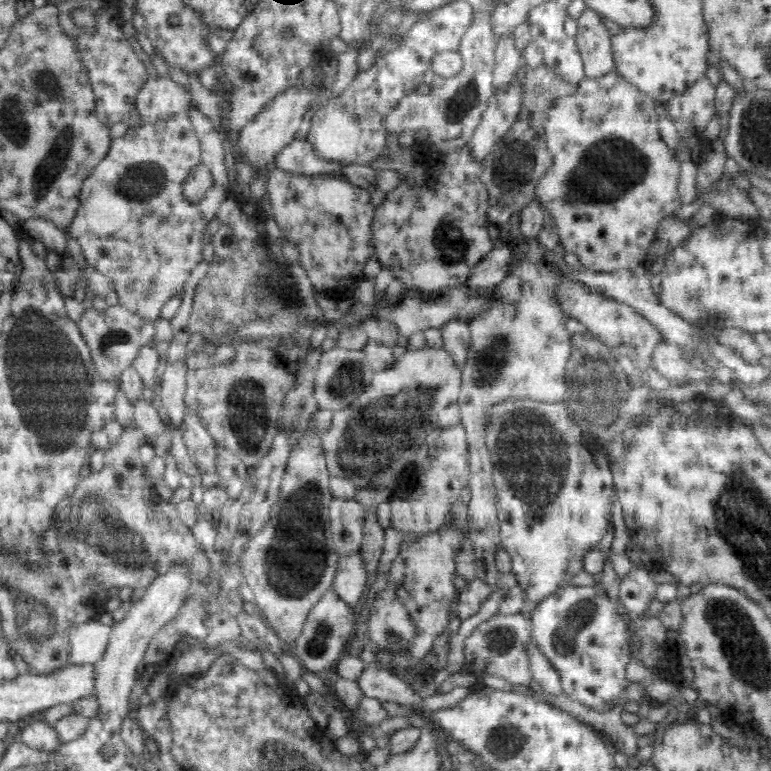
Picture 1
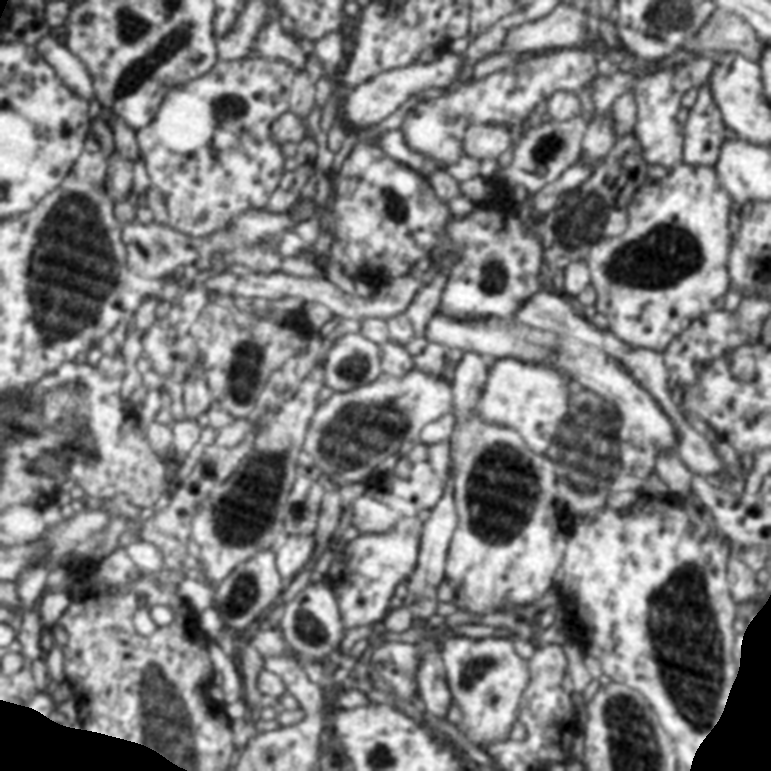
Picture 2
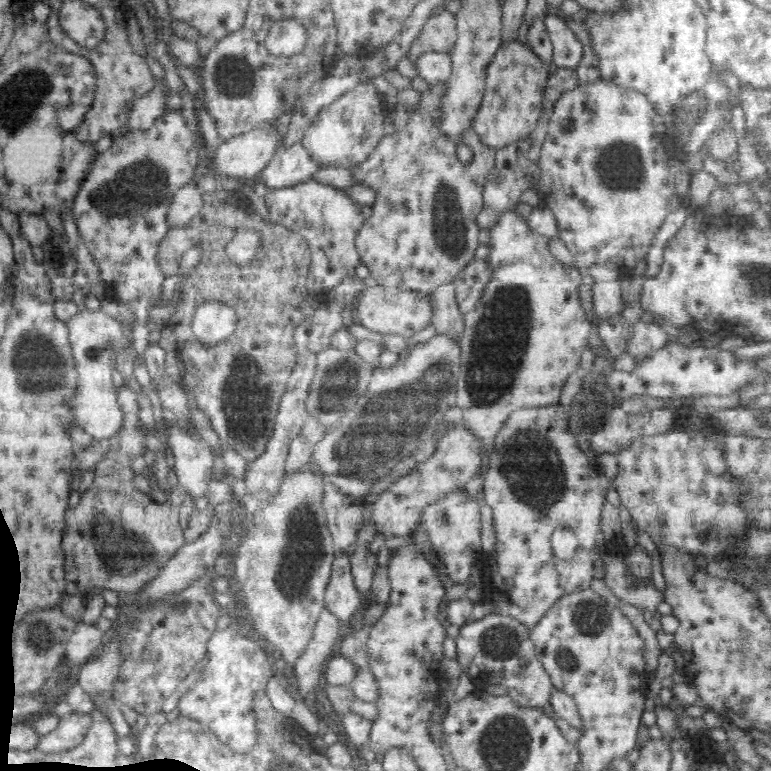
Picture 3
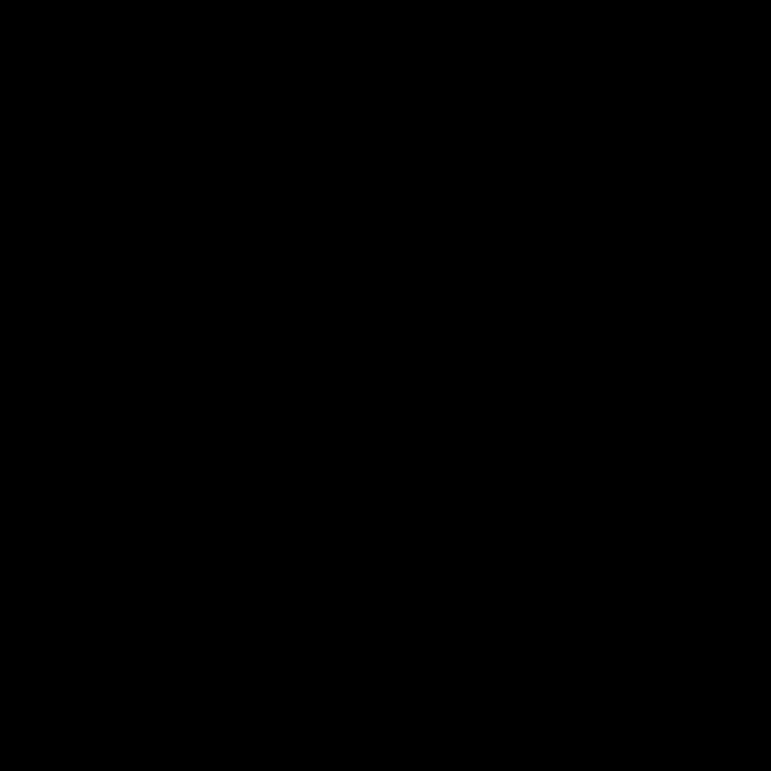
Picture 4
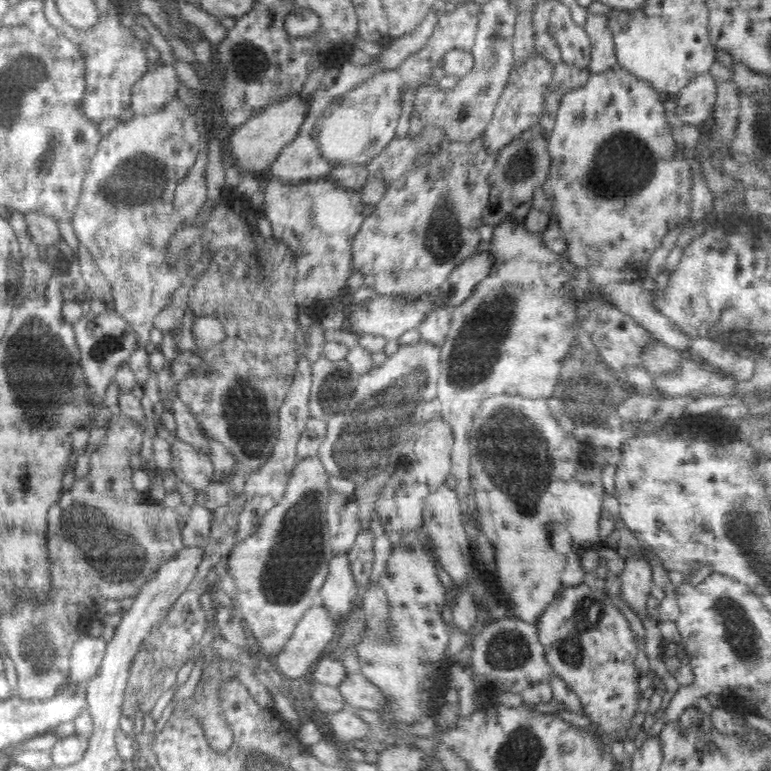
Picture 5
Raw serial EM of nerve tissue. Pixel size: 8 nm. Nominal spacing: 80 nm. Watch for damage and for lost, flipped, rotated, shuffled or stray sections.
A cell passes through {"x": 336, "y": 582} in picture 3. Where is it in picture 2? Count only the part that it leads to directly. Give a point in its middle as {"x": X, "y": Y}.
{"x": 293, "y": 553}

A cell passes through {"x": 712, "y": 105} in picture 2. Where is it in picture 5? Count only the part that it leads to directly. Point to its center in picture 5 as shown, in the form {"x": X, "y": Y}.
{"x": 603, "y": 56}

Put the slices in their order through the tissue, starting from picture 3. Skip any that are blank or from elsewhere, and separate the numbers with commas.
3, 5, 1, 2

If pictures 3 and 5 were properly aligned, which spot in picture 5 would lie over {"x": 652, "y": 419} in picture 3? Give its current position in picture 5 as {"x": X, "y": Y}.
{"x": 654, "y": 426}

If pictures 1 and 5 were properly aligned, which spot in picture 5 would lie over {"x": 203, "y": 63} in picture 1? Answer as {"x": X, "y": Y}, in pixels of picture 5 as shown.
{"x": 209, "y": 48}

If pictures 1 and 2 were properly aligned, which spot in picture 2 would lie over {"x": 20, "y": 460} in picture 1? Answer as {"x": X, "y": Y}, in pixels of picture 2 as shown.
{"x": 16, "y": 332}

